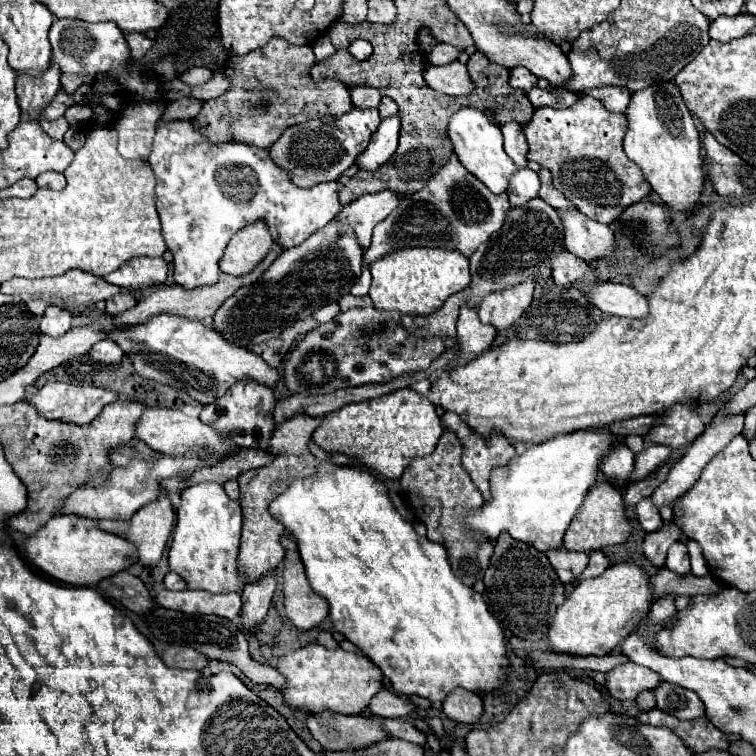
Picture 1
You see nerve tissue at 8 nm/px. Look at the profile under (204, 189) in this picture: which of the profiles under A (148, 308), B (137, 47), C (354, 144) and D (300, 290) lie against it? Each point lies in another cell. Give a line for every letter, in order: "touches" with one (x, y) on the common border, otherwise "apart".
A: touches (198, 286)
B: apart
C: touches (290, 178)
D: touches (310, 236)

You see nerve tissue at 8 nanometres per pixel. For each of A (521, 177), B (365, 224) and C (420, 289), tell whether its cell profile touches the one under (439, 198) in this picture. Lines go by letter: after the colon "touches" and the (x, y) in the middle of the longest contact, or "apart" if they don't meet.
A: touches (508, 199)
B: touches (381, 221)
C: touches (422, 246)

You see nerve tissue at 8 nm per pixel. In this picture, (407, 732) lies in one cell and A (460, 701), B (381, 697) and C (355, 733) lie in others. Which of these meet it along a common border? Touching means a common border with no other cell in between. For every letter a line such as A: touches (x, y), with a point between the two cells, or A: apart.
A: apart
B: touches (392, 718)
C: touches (384, 728)

